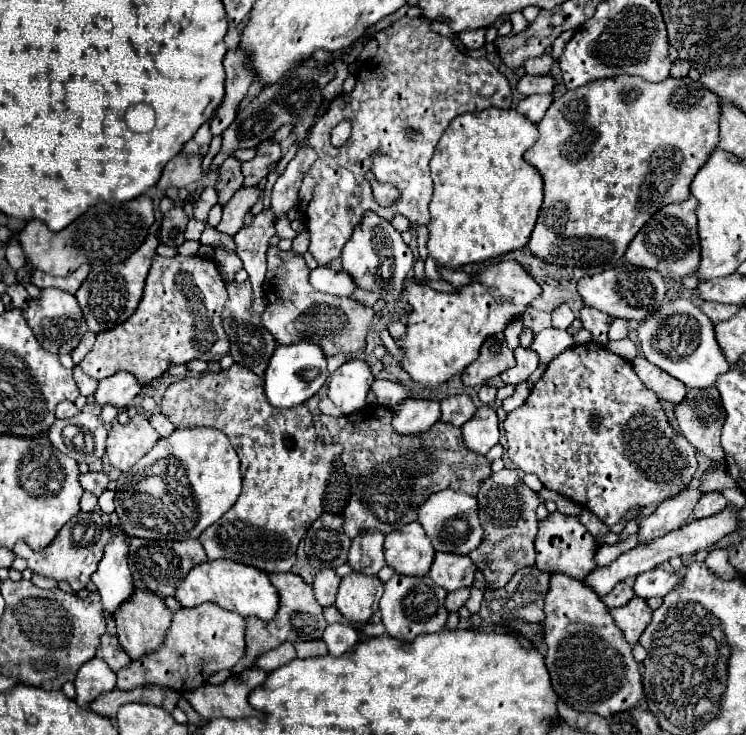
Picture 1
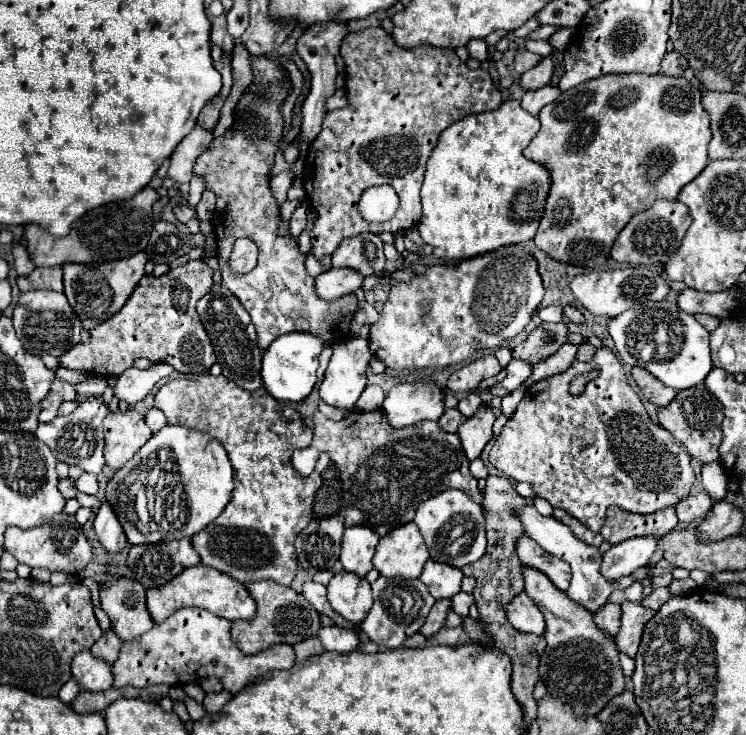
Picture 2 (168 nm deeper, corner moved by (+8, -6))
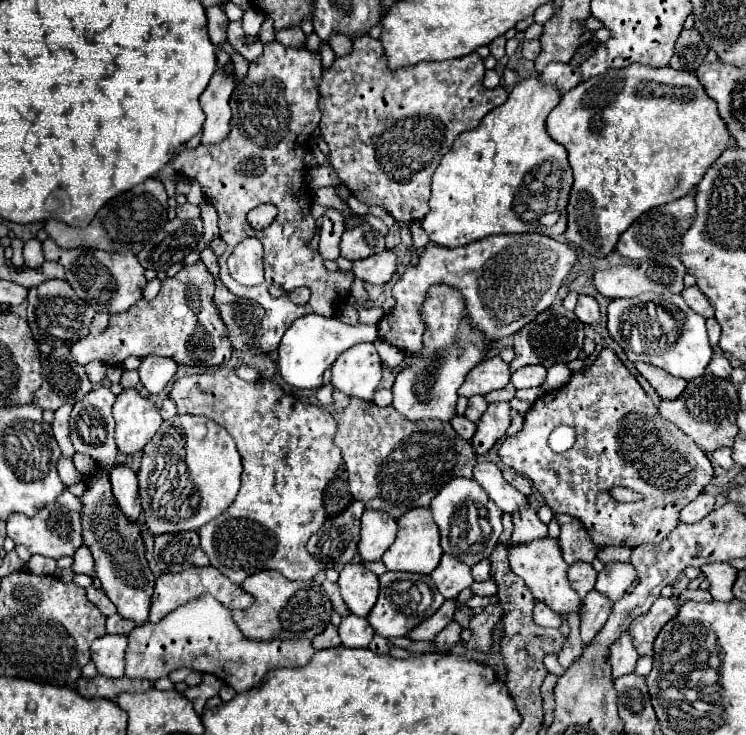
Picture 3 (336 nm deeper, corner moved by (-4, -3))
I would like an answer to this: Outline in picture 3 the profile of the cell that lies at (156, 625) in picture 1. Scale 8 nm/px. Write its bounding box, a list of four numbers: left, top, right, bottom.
[82,472,154,624]

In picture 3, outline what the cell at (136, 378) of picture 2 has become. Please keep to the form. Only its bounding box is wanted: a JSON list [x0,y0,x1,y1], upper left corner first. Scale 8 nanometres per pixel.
[138,356,178,396]

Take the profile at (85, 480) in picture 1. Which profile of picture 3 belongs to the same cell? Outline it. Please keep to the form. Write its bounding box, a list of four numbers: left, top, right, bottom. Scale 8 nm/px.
[58,456,82,486]

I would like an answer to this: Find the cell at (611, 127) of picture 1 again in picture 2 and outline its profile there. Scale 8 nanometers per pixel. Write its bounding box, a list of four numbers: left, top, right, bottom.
[524,73,710,269]

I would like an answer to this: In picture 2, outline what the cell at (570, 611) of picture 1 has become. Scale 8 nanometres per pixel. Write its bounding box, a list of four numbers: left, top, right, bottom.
[522,565,626,715]

